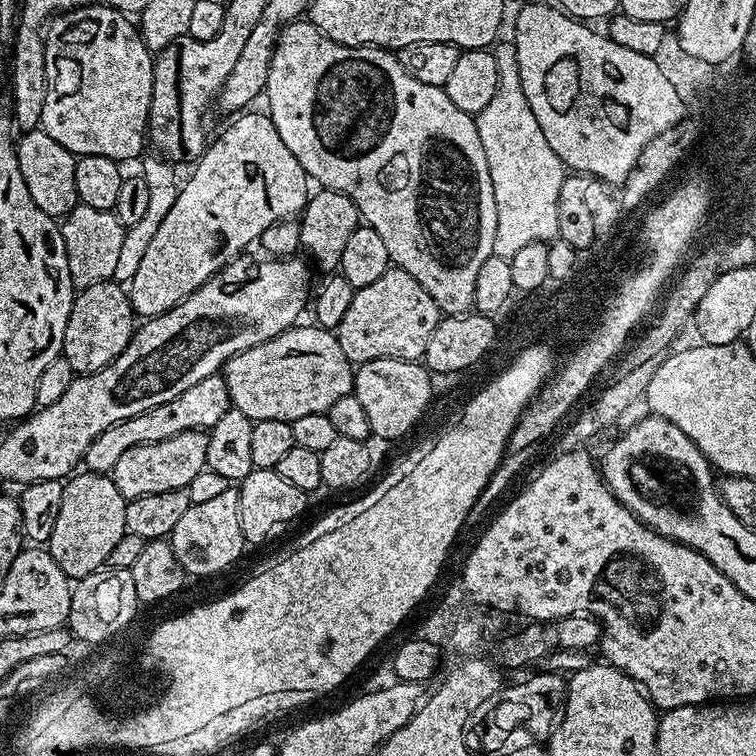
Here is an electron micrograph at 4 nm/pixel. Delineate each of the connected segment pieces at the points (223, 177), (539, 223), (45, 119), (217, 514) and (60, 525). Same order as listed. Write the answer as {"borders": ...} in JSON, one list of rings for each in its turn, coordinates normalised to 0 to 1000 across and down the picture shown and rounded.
{"borders":[[[[333,147],[313,152],[308,157],[312,160],[287,185],[284,181],[276,189],[270,205],[258,213],[255,222],[259,224],[255,225],[254,234],[242,239],[230,272],[225,274],[220,288],[214,290],[214,296],[198,319],[168,382],[169,393],[175,397],[176,414],[181,419],[213,418],[220,410],[257,389],[257,384],[262,384],[262,378],[271,376],[283,362],[290,361],[291,349],[304,348],[321,328],[337,324],[354,300],[401,282],[410,258],[410,235],[399,225],[394,209],[384,204],[378,188],[368,183],[368,172],[360,155],[348,147]]],[[[657,57],[653,73],[661,112],[643,146],[628,149],[627,157],[632,183],[638,183],[638,198],[643,198],[659,278],[653,335],[675,341],[701,325],[701,320],[729,320],[739,313],[738,257],[749,224],[738,204],[728,198],[728,188],[722,188],[722,177],[717,177],[717,167],[712,167],[712,156],[706,156],[706,146],[696,135],[681,57]]],[[[119,3],[114,9],[98,11],[87,17],[71,21],[60,36],[57,44],[58,127],[53,172],[71,184],[71,188],[77,188],[79,193],[87,194],[87,198],[93,198],[103,209],[108,206],[140,208],[157,217],[167,217],[169,212],[180,208],[180,210],[184,210],[189,202],[190,190],[193,193],[197,143],[202,127],[202,87],[205,81],[187,50],[181,33],[171,26],[173,25],[168,17],[159,16],[151,9],[143,9],[135,3]]],[[[302,644],[295,653],[272,664],[254,667],[230,696],[225,718],[245,758],[254,762],[286,762],[296,757],[325,729],[320,690],[315,685],[316,649]]],[[[107,623],[85,642],[82,671],[77,673],[77,690],[66,706],[61,729],[93,765],[104,765],[139,750],[148,729],[167,709],[167,663],[151,643],[147,628]]]]}

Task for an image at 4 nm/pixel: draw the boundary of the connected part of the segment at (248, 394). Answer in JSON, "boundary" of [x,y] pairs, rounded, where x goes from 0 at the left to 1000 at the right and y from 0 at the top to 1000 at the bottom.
{"boundary":[[[422,431],[397,433],[380,434],[377,439],[357,447],[352,454],[317,466],[296,479],[294,496],[304,516],[307,538],[317,542],[335,558],[352,553],[385,558],[405,553],[405,548],[433,546],[434,540],[447,532],[447,526],[467,522],[468,483],[452,466],[452,458],[447,458],[443,438]]]}

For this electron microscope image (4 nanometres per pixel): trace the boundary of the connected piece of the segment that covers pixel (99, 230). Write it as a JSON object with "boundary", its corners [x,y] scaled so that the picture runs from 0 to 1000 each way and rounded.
{"boundary":[[[102,269],[101,274],[83,287],[79,308],[87,325],[97,382],[118,381],[136,370],[149,369],[165,306],[165,299],[152,279],[124,278],[124,272],[108,269]]]}

